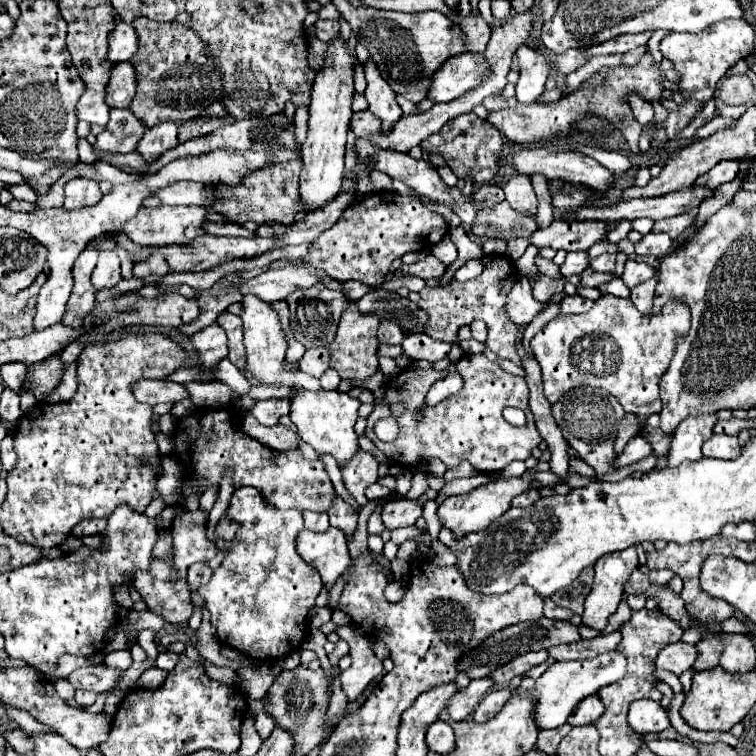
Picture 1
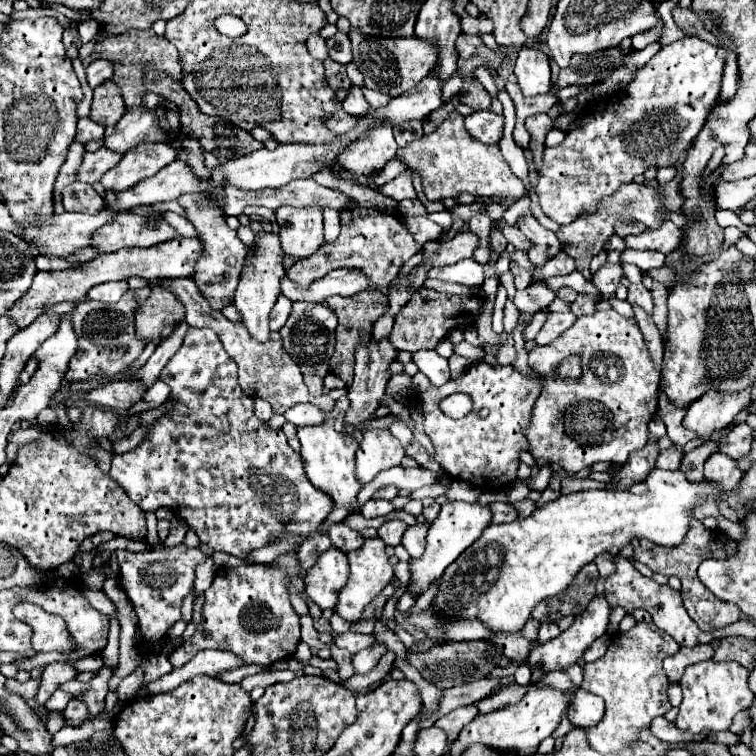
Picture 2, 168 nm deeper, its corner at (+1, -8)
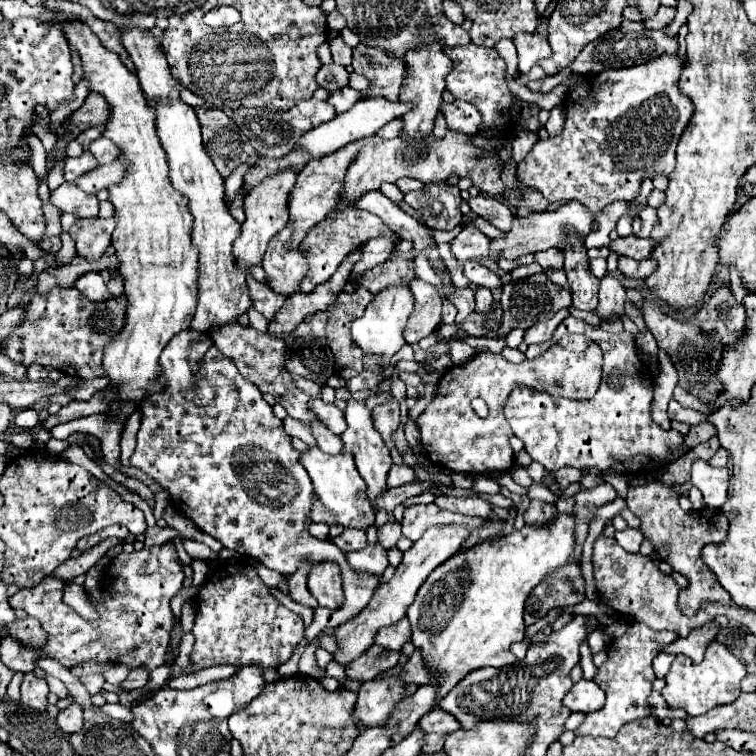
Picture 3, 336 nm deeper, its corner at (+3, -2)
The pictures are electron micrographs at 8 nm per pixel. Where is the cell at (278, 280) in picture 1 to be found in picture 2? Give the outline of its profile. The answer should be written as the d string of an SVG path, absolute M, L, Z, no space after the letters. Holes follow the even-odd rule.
M339 269L339 271L331 271L325 277L313 281L311 285L303 287L299 283L295 283L293 279L289 279L287 275L281 279L281 293L289 299L289 301L313 301L313 303L323 303L333 295L341 295L341 297L351 297L363 289L367 289L371 283L367 281L367 277L363 277L363 273L355 273L353 269Z

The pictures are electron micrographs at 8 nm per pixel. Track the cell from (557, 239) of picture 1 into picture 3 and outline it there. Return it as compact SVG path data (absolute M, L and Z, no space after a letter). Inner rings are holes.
M479 195L479 197L471 197L467 203L469 203L469 207L471 207L471 211L473 211L475 215L483 217L485 221L489 221L491 225L495 225L495 227L501 229L501 231L509 231L513 213L511 213L511 209L509 209L507 205L503 205L499 199Z

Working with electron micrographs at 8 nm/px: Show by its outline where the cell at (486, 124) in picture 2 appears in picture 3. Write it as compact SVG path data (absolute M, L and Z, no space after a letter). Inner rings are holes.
M467 101L441 103L441 113L445 115L447 127L463 135L477 135L481 125L481 113Z

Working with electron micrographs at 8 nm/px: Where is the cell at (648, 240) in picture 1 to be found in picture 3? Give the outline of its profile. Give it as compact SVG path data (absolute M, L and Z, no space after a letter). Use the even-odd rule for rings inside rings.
M621 257L619 259L619 271L625 277L633 277L633 279L645 279L653 273L655 263L651 259L643 259L643 261L635 261L629 257Z

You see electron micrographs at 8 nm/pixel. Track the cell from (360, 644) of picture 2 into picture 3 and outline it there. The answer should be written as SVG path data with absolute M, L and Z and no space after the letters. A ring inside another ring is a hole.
M303 563L299 567L299 571L291 575L291 579L289 579L289 595L291 595L291 599L295 603L301 603L301 605L311 607L311 609L317 609L318 602L311 597L309 589L307 589L307 583L305 583L309 569L311 569L311 563Z

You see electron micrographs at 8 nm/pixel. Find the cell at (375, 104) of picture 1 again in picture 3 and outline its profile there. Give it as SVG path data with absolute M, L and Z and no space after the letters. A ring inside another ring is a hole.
M373 135L371 139L363 139L357 143L349 143L345 147L341 147L341 151L335 151L333 155L325 155L325 159L311 159L297 177L297 183L293 187L293 191L287 197L287 211L289 211L289 221L293 223L293 233L291 233L291 243L289 247L295 249L305 237L307 233L319 223L323 221L323 217L335 209L337 199L339 199L339 191L341 191L341 183L343 183L343 175L349 169L353 157L367 145L367 143L381 143L381 137Z

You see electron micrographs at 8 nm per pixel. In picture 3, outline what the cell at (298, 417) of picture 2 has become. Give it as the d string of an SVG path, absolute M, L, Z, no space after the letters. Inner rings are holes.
M311 399L309 407L311 407L311 411L313 411L333 433L341 435L341 433L345 431L345 427L347 427L345 415L343 415L343 411L337 409L333 403L327 405L327 403L323 403L321 399Z

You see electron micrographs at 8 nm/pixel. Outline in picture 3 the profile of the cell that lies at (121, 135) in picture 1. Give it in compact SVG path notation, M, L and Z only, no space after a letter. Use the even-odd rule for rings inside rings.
M85 151L81 157L67 157L67 159L65 159L65 167L63 167L65 181L77 179L79 175L95 169L97 165L99 165L97 159L93 159L93 155L91 155L89 151Z

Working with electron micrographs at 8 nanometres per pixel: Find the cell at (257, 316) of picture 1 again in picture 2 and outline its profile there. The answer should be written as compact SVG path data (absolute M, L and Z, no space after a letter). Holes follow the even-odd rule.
M257 233L255 255L251 259L251 265L247 269L243 269L237 291L235 291L235 299L233 299L233 305L241 313L243 325L247 327L249 335L255 337L259 343L265 343L269 339L269 315L279 297L279 277L283 277L283 273L285 273L285 269L281 265L283 255L279 251L281 251L279 235Z

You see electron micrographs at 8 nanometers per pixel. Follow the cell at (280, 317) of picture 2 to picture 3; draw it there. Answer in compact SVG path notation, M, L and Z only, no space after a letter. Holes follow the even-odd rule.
M251 275L247 277L247 285L251 291L251 297L255 301L255 309L265 317L265 319L273 319L275 311L281 309L281 305L285 303L285 299L281 299L281 295L273 295L263 283L255 281Z

